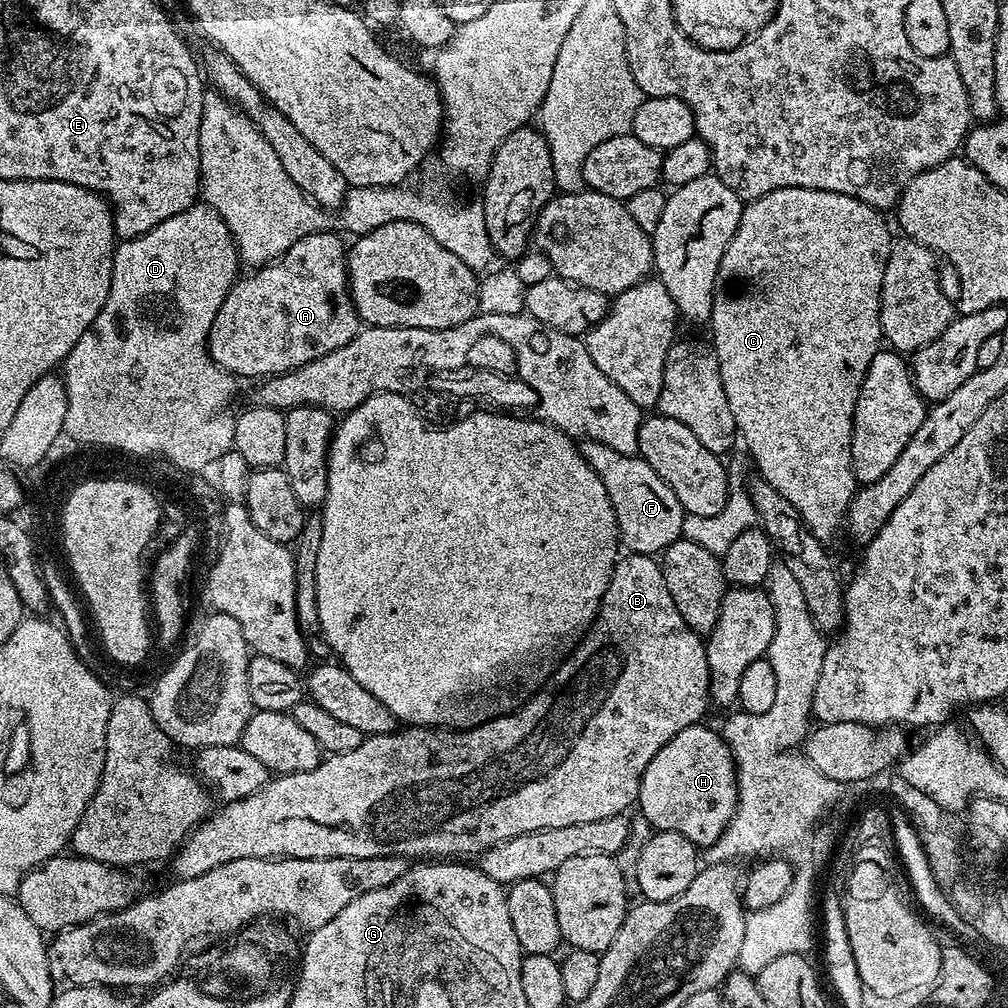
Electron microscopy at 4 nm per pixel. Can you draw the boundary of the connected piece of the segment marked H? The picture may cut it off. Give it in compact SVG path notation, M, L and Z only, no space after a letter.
M701 722L694 726L686 726L646 766L640 783L640 799L638 801L639 815L648 821L653 829L661 832L673 832L682 834L682 838L690 838L697 849L706 850L726 830L729 822L736 813L736 801L738 799L738 773L736 770L736 757L732 755L732 749L724 741L723 735L712 728L707 728L707 723Z

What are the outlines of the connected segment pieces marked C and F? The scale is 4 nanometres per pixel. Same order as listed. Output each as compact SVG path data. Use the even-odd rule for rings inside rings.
M783 188L783 189L782 189L782 190L774 190L774 191L773 191L773 192L771 192L771 193L770 193L770 194L766 194L766 195L765 195L765 196L763 196L763 197L762 197L762 198L758 198L758 199L757 199L757 200L754 200L754 201L751 201L751 202L748 202L748 203L745 203L745 205L744 205L744 213L743 213L743 214L742 214L742 218L741 218L741 219L740 219L740 221L739 221L739 222L738 222L738 230L737 230L737 231L736 231L736 233L735 233L735 234L734 234L734 238L733 238L733 239L732 239L732 241L731 241L731 242L730 242L730 246L726 246L726 254L722 254L722 262L721 262L721 263L720 263L720 269L719 269L719 270L718 270L718 278L717 278L717 279L716 279L716 297L715 297L715 298L714 298L714 306L713 306L713 307L712 307L712 318L711 318L711 321L710 321L710 327L712 327L712 337L710 337L710 343L711 343L711 345L712 345L712 347L713 347L713 348L715 348L715 349L716 349L716 353L717 353L717 354L718 354L718 366L719 366L719 367L720 367L720 373L721 373L721 374L722 374L722 386L723 386L723 387L724 387L724 389L725 389L725 390L726 390L726 402L730 402L730 414L734 414L734 422L735 422L735 423L736 423L736 430L737 430L737 433L738 433L738 436L739 436L739 439L740 439L740 440L741 440L741 441L742 441L742 444L743 444L743 440L744 440L744 444L745 444L745 446L746 446L746 447L748 447L748 452L749 452L749 453L748 453L748 452L747 452L747 455L748 455L748 456L749 456L749 457L750 457L750 460L751 460L751 456L750 456L750 455L752 455L752 460L753 460L753 462L754 462L754 463L756 463L756 468L757 468L757 470L758 470L758 471L760 471L760 472L757 472L757 473L758 473L758 476L759 476L759 479L762 479L762 480L765 480L765 482L767 482L767 484L769 484L769 485L770 485L770 486L774 486L774 490L778 490L778 494L782 494L782 498L786 498L786 502L790 502L790 503L791 503L791 504L792 504L792 505L794 505L794 507L795 507L795 508L796 508L796 509L797 509L797 510L798 510L798 514L799 514L799 515L800 515L800 516L801 516L801 517L802 517L802 519L804 519L804 525L805 525L805 526L806 526L806 527L808 527L808 529L809 529L809 530L811 530L811 532L812 532L812 533L813 533L813 534L814 534L814 538L818 538L818 539L819 539L819 540L821 540L821 541L822 541L822 542L829 542L829 541L828 541L828 540L832 540L832 539L834 539L834 538L835 538L835 536L836 536L836 535L838 535L838 534L839 534L839 532L842 532L842 529L843 529L843 528L844 528L844 527L845 527L845 524L846 524L846 517L847 517L847 515L848 515L848 507L849 507L849 506L850 506L850 502L851 502L851 501L852 501L852 500L853 500L853 499L854 499L854 498L855 498L855 497L856 497L856 489L857 489L857 487L858 487L858 481L857 481L857 479L856 479L856 475L855 475L855 474L854 474L854 470L853 470L853 469L852 469L852 431L853 431L853 430L854 430L854 406L855 406L855 405L856 405L856 403L857 403L857 402L858 402L858 394L859 394L859 393L860 393L860 391L861 391L861 390L862 390L862 382L863 382L863 381L864 381L864 379L865 379L865 378L866 378L866 370L867 370L867 369L868 369L868 367L869 367L869 366L870 366L870 362L871 362L871 361L872 361L872 359L873 359L873 358L874 358L874 354L875 354L875 353L876 353L876 352L878 352L878 351L881 351L881 348L882 348L882 333L881 333L881 330L880 330L880 295L881 295L881 294L882 294L882 274L886 274L886 262L887 262L887 261L888 261L888 259L889 259L889 258L890 258L890 250L891 250L891 249L892 249L892 242L893 242L893 239L894 239L894 236L893 236L893 233L892 233L892 234L890 234L890 233L888 233L888 224L887 224L887 222L886 222L886 221L884 221L884 220L883 220L883 218L882 218L882 217L880 217L880 216L883 216L883 215L881 215L881 213L880 213L880 212L879 212L879 211L877 211L877 209L874 209L874 208L872 208L872 207L870 207L870 205L869 205L869 204L863 204L863 203L862 203L862 202L861 202L861 201L860 201L860 200L859 200L859 199L858 199L858 198L850 198L850 197L849 197L849 196L847 196L847 195L846 195L846 194L838 194L838 193L837 193L837 192L827 192L827 191L826 191L826 190L810 190L810 189L809 189L809 188Z
M597 440L583 441L579 450L594 474L602 478L606 494L610 494L610 506L614 506L616 515L616 530L629 553L641 552L644 556L655 557L683 537L686 513L682 502L678 502L678 494L666 486L662 477L654 474L640 455L623 456L618 454L618 450L612 450Z

